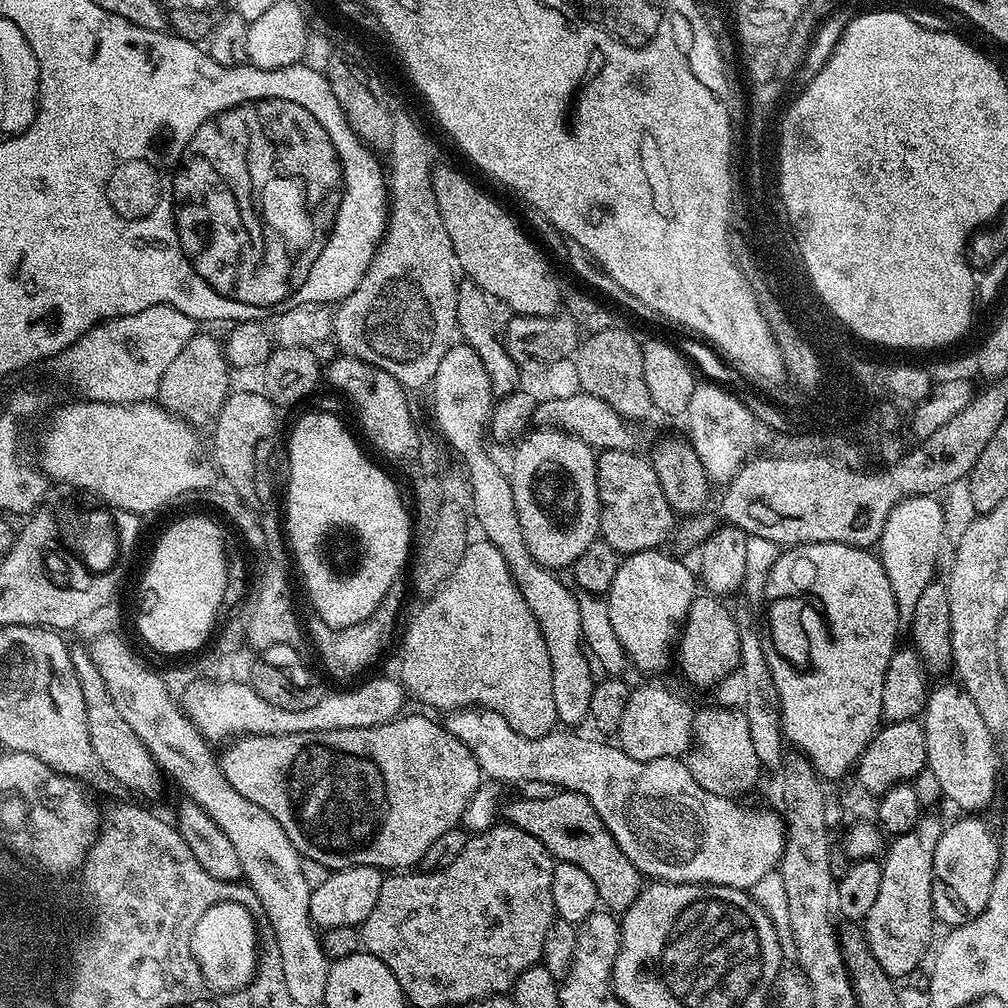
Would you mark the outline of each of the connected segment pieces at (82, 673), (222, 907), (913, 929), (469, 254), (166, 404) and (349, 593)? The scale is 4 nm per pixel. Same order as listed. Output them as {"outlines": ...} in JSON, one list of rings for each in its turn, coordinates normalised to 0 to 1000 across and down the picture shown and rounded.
{"outlines":[[[[86,642],[70,644],[71,660],[75,666],[77,677],[81,681],[81,692],[85,696],[85,712],[89,724],[89,736],[93,740],[93,748],[101,756],[103,766],[111,769],[119,778],[132,782],[135,786],[147,790],[159,778],[161,766],[156,761],[155,755],[147,747],[147,742],[129,724],[129,720],[117,708],[117,700],[113,700],[113,692],[109,692],[109,685],[105,681],[105,673],[97,669],[97,661],[91,655],[91,648]]],[[[214,896],[206,900],[189,924],[188,938],[199,971],[213,985],[235,984],[245,979],[254,967],[257,951],[256,919],[247,902],[236,896]]],[[[914,809],[913,814],[899,827],[888,830],[881,850],[875,853],[875,879],[871,892],[863,899],[863,907],[855,914],[855,924],[861,940],[871,950],[871,958],[886,970],[901,968],[913,956],[921,936],[925,933],[925,856],[931,831],[935,831],[938,814],[929,810]]],[[[434,162],[432,167],[428,172],[429,184],[431,185],[431,196],[433,197],[433,203],[435,204],[435,212],[438,212],[438,224],[442,224],[442,232],[446,232],[446,244],[450,248],[452,253],[452,261],[454,263],[455,269],[459,271],[463,277],[468,278],[470,281],[483,291],[489,299],[494,300],[497,298],[502,305],[505,306],[505,311],[514,313],[551,313],[557,309],[556,307],[556,278],[552,275],[552,270],[550,267],[544,263],[544,258],[539,254],[538,251],[532,247],[532,242],[523,234],[522,231],[516,227],[516,222],[491,198],[488,194],[483,194],[474,184],[468,179],[463,179],[458,172],[452,167],[443,167],[440,163]]],[[[201,329],[188,335],[181,351],[177,351],[177,355],[173,355],[173,359],[165,367],[165,371],[161,371],[157,390],[160,405],[177,411],[179,416],[187,418],[191,423],[199,423],[198,421],[204,420],[205,417],[206,420],[213,418],[231,384],[231,370],[228,368],[221,340],[217,336],[214,338],[208,330]]],[[[325,409],[304,410],[291,423],[286,437],[284,536],[313,612],[328,623],[351,621],[367,613],[375,597],[383,593],[383,585],[398,574],[397,566],[402,566],[407,556],[408,534],[407,508],[401,505],[392,478],[353,441],[335,414]]]]}

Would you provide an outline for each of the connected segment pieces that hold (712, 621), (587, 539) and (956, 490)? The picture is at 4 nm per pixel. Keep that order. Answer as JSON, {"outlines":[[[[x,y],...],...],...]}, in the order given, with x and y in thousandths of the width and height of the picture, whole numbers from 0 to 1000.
{"outlines":[[[[694,589],[688,595],[683,611],[673,628],[673,647],[675,643],[675,663],[687,679],[702,683],[713,675],[731,666],[734,658],[734,624],[728,612],[722,608],[717,594],[706,589]]],[[[533,424],[531,428],[525,431],[524,437],[517,436],[512,440],[517,439],[508,452],[508,464],[503,465],[504,477],[510,486],[510,506],[514,510],[514,522],[518,522],[518,534],[522,538],[526,550],[532,555],[532,559],[549,565],[557,565],[556,563],[563,565],[575,553],[577,546],[581,546],[581,542],[585,542],[595,531],[595,495],[593,494],[593,478],[591,477],[592,449],[580,437],[574,437],[571,433],[566,433],[563,429],[557,429],[554,425]]],[[[958,474],[942,478],[927,492],[911,491],[897,495],[889,500],[887,506],[880,512],[869,542],[871,555],[879,565],[889,594],[901,593],[899,601],[902,606],[910,601],[912,590],[919,581],[926,578],[933,554],[937,560],[943,557],[947,552],[950,538],[971,513]]]]}

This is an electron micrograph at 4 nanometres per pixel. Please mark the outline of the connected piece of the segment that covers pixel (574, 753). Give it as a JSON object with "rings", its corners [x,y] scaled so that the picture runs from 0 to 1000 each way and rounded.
{"rings":[[[475,700],[467,702],[454,702],[443,707],[442,721],[450,732],[461,738],[465,742],[466,747],[473,754],[477,767],[485,775],[497,776],[496,774],[505,774],[509,780],[515,780],[522,774],[530,776],[546,776],[552,779],[553,783],[561,786],[576,786],[585,796],[585,800],[589,800],[589,804],[593,804],[593,812],[597,812],[597,815],[601,815],[601,819],[605,823],[605,827],[609,831],[609,835],[613,835],[613,839],[617,843],[617,847],[621,847],[621,851],[625,851],[625,855],[629,855],[629,859],[640,870],[646,871],[651,875],[661,877],[712,877],[714,879],[724,879],[725,881],[737,881],[744,883],[756,871],[760,871],[762,865],[767,864],[773,858],[774,848],[778,846],[778,830],[780,828],[780,818],[773,809],[770,810],[766,806],[741,806],[738,802],[733,802],[729,793],[713,790],[712,788],[704,788],[704,784],[696,784],[696,780],[692,780],[692,776],[688,776],[688,768],[685,768],[682,757],[678,753],[662,750],[661,752],[653,752],[652,754],[630,754],[621,749],[614,740],[607,742],[603,738],[598,738],[595,734],[582,734],[579,730],[566,730],[566,725],[552,724],[543,730],[519,730],[514,728],[506,720],[506,716],[502,716],[502,712],[498,712],[495,706],[486,706]]]}

